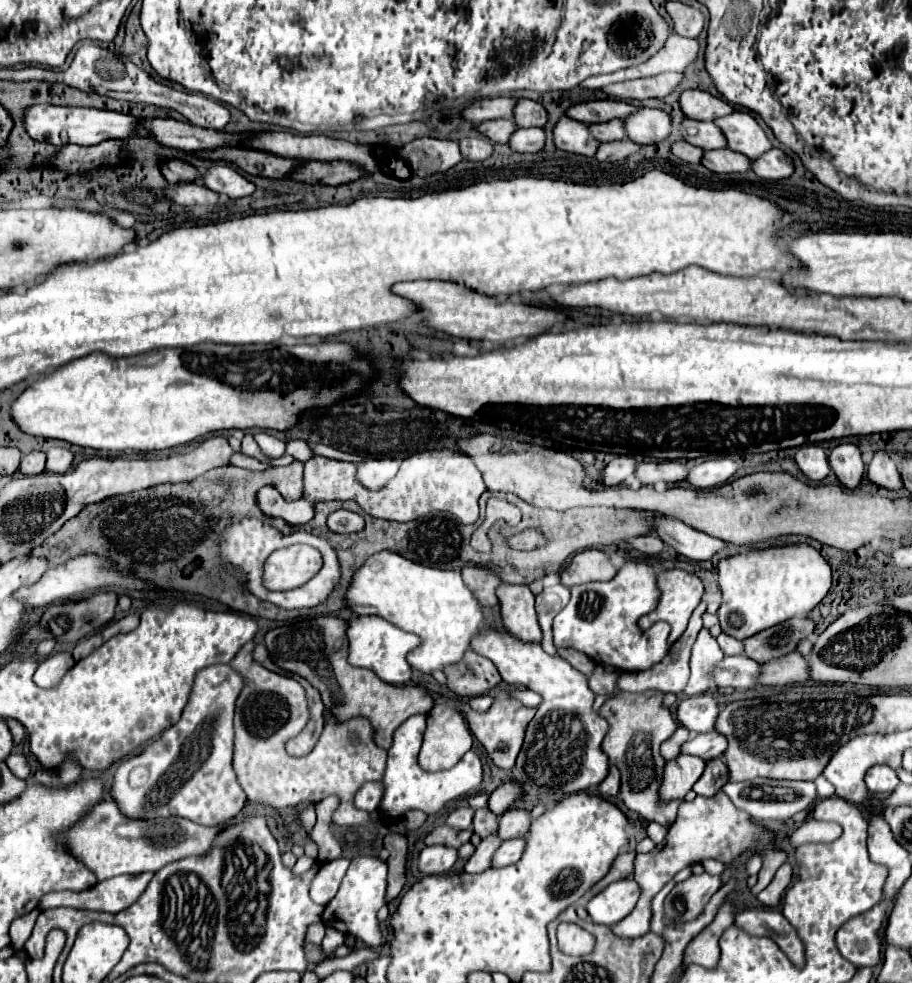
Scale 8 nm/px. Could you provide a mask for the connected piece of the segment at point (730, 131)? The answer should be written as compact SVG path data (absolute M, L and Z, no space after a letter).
M734 111L726 117L718 117L714 123L722 131L728 149L746 155L748 159L756 159L772 147L762 127L746 111Z

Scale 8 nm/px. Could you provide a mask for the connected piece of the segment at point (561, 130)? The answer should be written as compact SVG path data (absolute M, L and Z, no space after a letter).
M560 117L552 133L554 133L554 145L562 151L592 157L598 149L598 141L588 133L588 127L570 117Z

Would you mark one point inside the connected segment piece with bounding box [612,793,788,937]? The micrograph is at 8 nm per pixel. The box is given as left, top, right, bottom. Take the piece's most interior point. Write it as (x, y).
(710, 827)

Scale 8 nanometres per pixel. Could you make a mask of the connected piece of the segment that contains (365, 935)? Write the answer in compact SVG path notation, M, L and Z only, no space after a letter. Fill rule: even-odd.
M362 853L362 855L354 857L342 879L342 885L340 885L336 897L326 905L322 921L326 925L334 925L342 933L358 937L360 941L364 941L370 947L378 947L382 943L382 933L380 933L376 913L384 905L386 875L388 875L386 863L380 861L376 855Z

